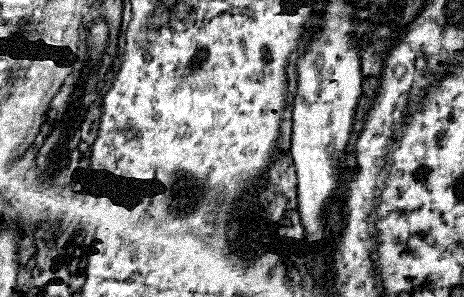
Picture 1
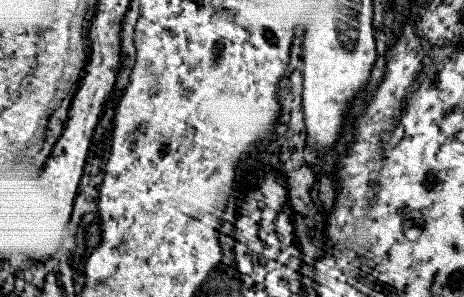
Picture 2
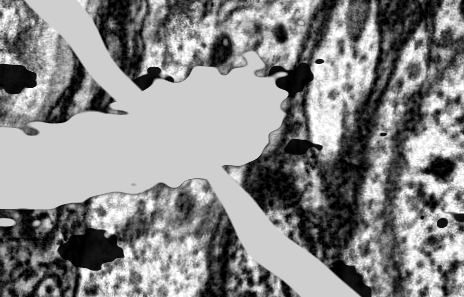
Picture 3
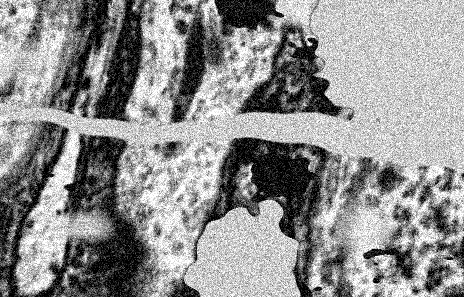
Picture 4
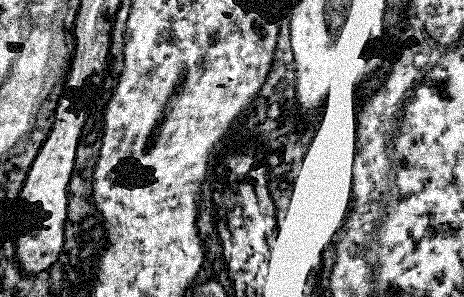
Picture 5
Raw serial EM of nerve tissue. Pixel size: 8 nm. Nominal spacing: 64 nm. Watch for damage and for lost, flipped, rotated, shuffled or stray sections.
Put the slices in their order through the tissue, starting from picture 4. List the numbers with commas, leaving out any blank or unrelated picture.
4, 5, 2, 3, 1

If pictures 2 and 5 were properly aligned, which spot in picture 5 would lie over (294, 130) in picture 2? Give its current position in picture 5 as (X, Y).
(278, 125)

